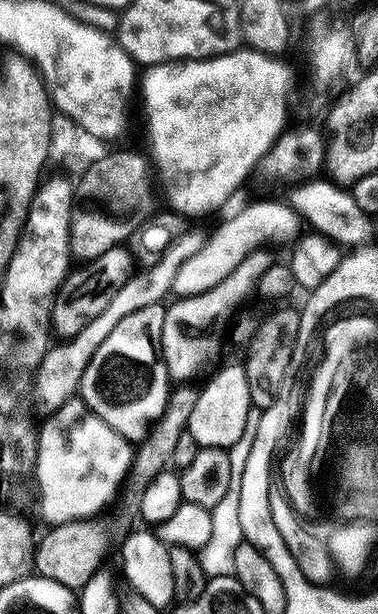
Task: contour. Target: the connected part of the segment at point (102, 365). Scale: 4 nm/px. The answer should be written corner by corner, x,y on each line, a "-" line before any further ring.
155,303
138,309
138,313
130,313
130,317
122,317
110,337
98,345
94,357
90,357
90,365
86,365
86,373
82,373
79,398
110,429
133,445
148,439
168,405
170,376
162,347
164,313
165,308

